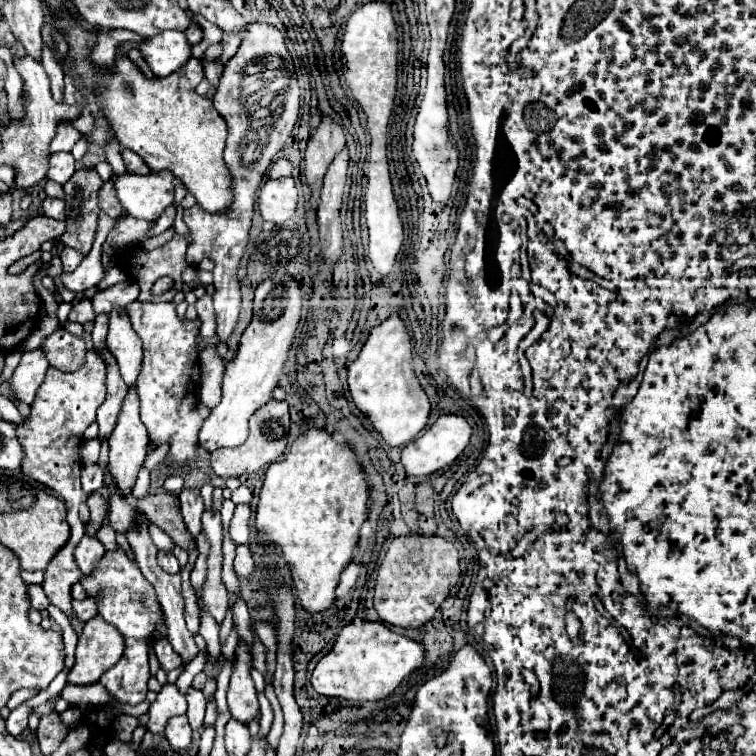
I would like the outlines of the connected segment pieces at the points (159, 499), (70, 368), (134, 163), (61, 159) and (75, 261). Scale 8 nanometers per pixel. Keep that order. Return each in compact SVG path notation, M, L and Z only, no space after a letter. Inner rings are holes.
M160 492L150 494L148 498L138 500L138 510L156 526L160 526L166 534L172 536L176 546L186 552L194 550L194 536L188 532L188 526L180 512L180 502L176 494Z
M60 328L52 336L48 336L42 344L42 350L46 346L46 358L50 366L62 370L62 372L74 372L82 362L86 360L86 344L82 338L70 334L68 330Z
M124 148L122 158L124 158L124 164L126 164L128 172L132 172L132 174L150 174L150 168L144 164L144 160L138 154Z
M54 152L50 156L50 170L48 170L50 180L64 184L74 172L76 172L76 160L70 152Z
M64 246L64 250L60 252L60 258L62 258L63 271L71 273L80 265L82 258L86 258L86 254L82 254L70 246Z

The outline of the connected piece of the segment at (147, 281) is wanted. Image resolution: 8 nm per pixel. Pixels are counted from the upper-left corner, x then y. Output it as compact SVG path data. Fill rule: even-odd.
M174 236L170 242L166 242L164 246L146 252L146 250L138 250L138 246L130 248L130 266L122 266L130 272L130 278L134 278L140 286L140 296L136 302L150 302L150 304L158 304L158 302L172 302L174 294L180 292L182 288L182 272L188 268L186 262L186 248L188 242L184 240L184 236ZM160 276L172 276L174 278L174 288L168 290L162 296L150 296L150 288L152 284L160 278Z

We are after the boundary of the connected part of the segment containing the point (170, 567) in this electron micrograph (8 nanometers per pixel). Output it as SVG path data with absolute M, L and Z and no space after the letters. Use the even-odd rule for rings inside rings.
M160 550L158 552L158 564L168 572L168 574L178 574L180 572L180 566L178 566L178 560L172 552L164 552Z

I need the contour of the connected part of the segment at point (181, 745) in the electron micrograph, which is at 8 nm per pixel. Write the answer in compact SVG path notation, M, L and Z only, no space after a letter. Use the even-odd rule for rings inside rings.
M186 716L170 718L168 724L166 724L164 734L166 734L166 738L168 738L168 742L174 750L184 750L192 742L192 728L190 728Z

